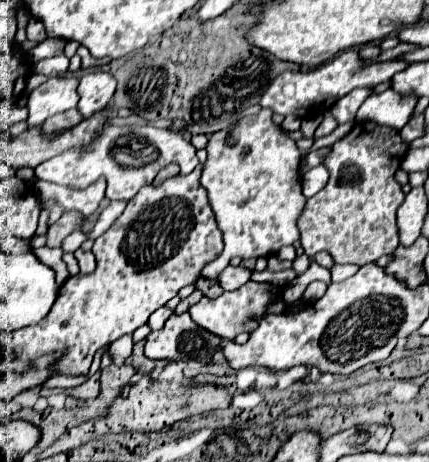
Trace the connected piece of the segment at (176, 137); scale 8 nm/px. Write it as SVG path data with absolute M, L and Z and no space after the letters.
M107 126L101 136L83 150L69 150L37 166L37 178L71 188L87 188L101 176L107 180L107 198L131 200L139 188L151 184L157 172L169 164L179 164L180 174L187 175L197 164L195 146L181 134L153 126Z

